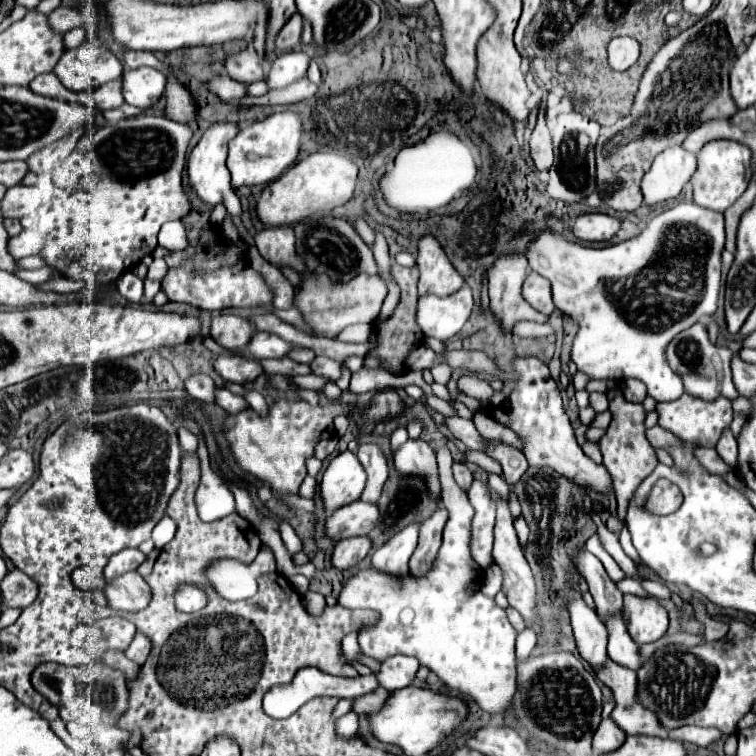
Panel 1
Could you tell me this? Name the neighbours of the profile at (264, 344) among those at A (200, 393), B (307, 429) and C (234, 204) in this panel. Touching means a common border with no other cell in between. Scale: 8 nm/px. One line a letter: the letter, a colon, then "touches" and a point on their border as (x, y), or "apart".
A: apart
B: apart
C: apart

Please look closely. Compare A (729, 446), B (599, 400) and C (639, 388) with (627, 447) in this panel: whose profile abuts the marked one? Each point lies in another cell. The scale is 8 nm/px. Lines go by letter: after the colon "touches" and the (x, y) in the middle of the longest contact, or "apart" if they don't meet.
A: apart
B: touches (608, 400)
C: touches (625, 398)

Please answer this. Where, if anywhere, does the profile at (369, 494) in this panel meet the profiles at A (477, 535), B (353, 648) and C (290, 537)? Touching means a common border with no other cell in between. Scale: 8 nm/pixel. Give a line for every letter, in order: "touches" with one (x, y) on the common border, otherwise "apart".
A: apart
B: apart
C: apart

